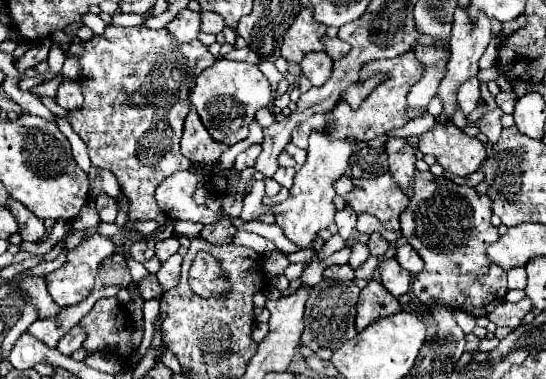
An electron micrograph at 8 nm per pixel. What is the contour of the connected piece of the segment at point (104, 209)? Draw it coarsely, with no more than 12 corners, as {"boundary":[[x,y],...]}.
{"boundary":[[101,192],[95,198],[99,218],[115,222],[117,200]]}

